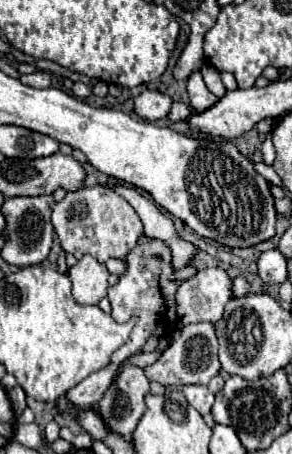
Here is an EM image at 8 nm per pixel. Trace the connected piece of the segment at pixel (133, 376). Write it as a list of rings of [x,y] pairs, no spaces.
[[[125,366],[117,380],[109,386],[97,408],[109,428],[131,438],[137,422],[145,412],[145,394],[149,392],[149,378],[139,366]]]

